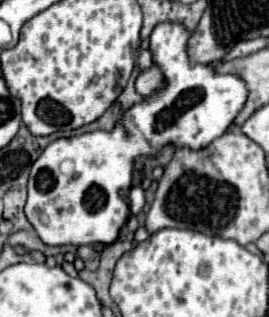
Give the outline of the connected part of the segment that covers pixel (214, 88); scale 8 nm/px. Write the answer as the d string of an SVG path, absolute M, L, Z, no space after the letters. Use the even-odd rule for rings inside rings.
M162 23L154 29L154 33L150 35L150 51L154 55L154 63L162 69L164 73L164 81L166 81L166 87L150 97L146 97L142 103L130 107L122 121L112 129L112 131L90 131L90 133L82 133L82 135L76 135L76 137L60 137L56 141L52 141L44 153L34 161L32 165L32 171L30 171L30 179L28 179L28 201L26 201L26 217L28 221L32 223L32 227L36 229L36 233L40 235L40 239L46 243L46 245L88 245L88 243L104 243L104 245L110 245L118 239L118 233L122 229L122 225L128 221L128 215L130 215L130 209L128 209L128 193L130 193L130 187L132 187L132 167L134 167L134 161L138 155L156 155L166 143L174 143L176 147L190 147L190 149L202 149L206 145L210 145L216 137L224 135L228 125L232 123L232 119L238 115L238 111L242 109L244 101L246 101L246 85L240 77L234 77L234 75L218 75L214 73L214 69L210 65L190 65L188 61L188 55L186 55L186 43L188 43L188 37L190 37L190 31L186 31L182 25L178 23Z

